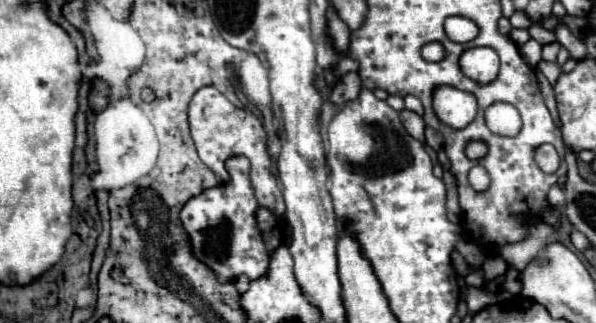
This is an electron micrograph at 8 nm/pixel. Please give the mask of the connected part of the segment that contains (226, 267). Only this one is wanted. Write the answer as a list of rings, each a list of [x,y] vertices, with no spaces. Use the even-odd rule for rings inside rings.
[[[234,157],[226,161],[226,169],[230,171],[230,183],[206,189],[202,195],[190,199],[180,211],[180,221],[192,239],[192,251],[196,259],[214,269],[218,281],[224,283],[240,275],[258,279],[268,271],[270,257],[256,227],[258,201],[254,199],[254,191],[250,187],[250,163],[248,159]]]

